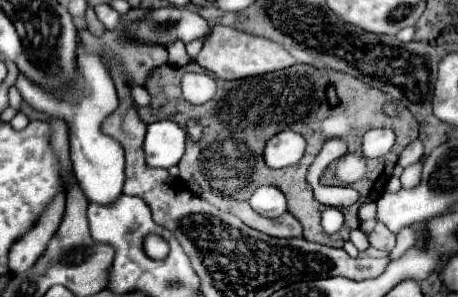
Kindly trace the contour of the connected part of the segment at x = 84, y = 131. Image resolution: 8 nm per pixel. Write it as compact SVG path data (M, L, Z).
M78 48L78 62L80 62L80 84L78 84L78 96L80 96L80 104L78 106L70 106L66 102L58 102L50 92L38 88L36 84L32 84L30 80L26 80L22 74L16 80L16 86L22 94L22 98L34 106L40 112L46 112L54 118L60 118L68 124L68 134L70 134L70 158L72 158L72 166L74 166L74 174L76 180L84 192L84 196L90 202L108 206L112 202L118 200L118 196L122 196L122 186L126 180L124 174L124 150L122 146L100 132L100 124L102 118L106 118L110 112L116 110L118 106L118 98L116 98L116 88L114 82L106 70L106 66L102 64L100 54L88 54L82 48Z

